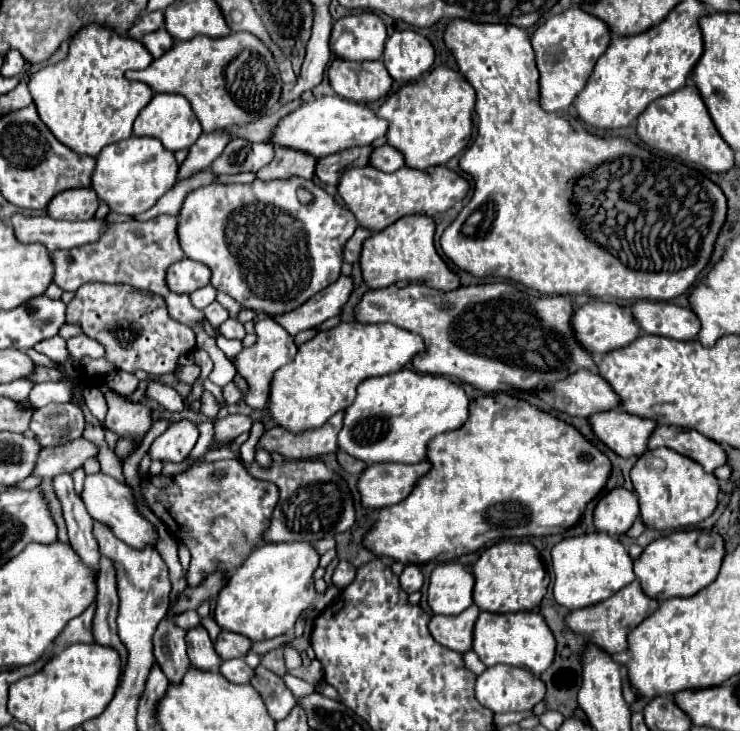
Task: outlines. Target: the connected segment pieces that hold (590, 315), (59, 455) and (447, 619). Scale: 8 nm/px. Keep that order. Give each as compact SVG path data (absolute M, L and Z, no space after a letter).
M592 300L574 310L570 324L572 324L572 330L576 332L576 340L580 340L580 344L584 344L588 352L592 352L592 356L600 356L610 350L628 346L632 340L640 336L640 326L632 320L632 314L614 302Z
M86 438L72 440L58 448L42 448L40 460L36 460L36 472L32 474L38 478L50 478L62 472L72 472L82 466L90 456L96 456L96 452L96 446Z
M472 604L472 608L468 608L468 612L462 612L460 616L432 616L428 626L430 634L442 646L464 654L472 650L472 632L478 614L480 608Z

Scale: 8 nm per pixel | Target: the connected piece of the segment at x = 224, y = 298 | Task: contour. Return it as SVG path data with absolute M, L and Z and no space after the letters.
M217 292L216 301L231 312L229 313L230 318L237 318L238 313L242 309L241 305L237 301L224 292Z

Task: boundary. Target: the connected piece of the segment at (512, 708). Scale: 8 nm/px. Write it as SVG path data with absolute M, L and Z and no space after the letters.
M492 666L486 668L478 680L476 680L476 698L482 706L492 710L494 714L502 712L522 712L522 710L532 710L546 694L544 682L534 676L532 672L524 668L512 668L512 666Z

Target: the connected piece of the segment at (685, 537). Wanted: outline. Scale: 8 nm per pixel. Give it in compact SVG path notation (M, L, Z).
M698 530L672 532L654 540L650 546L644 548L642 556L634 560L634 574L650 598L658 602L674 596L686 598L700 592L716 580L724 558L724 538L720 534L714 534L714 544L710 548L698 548L698 536Z

